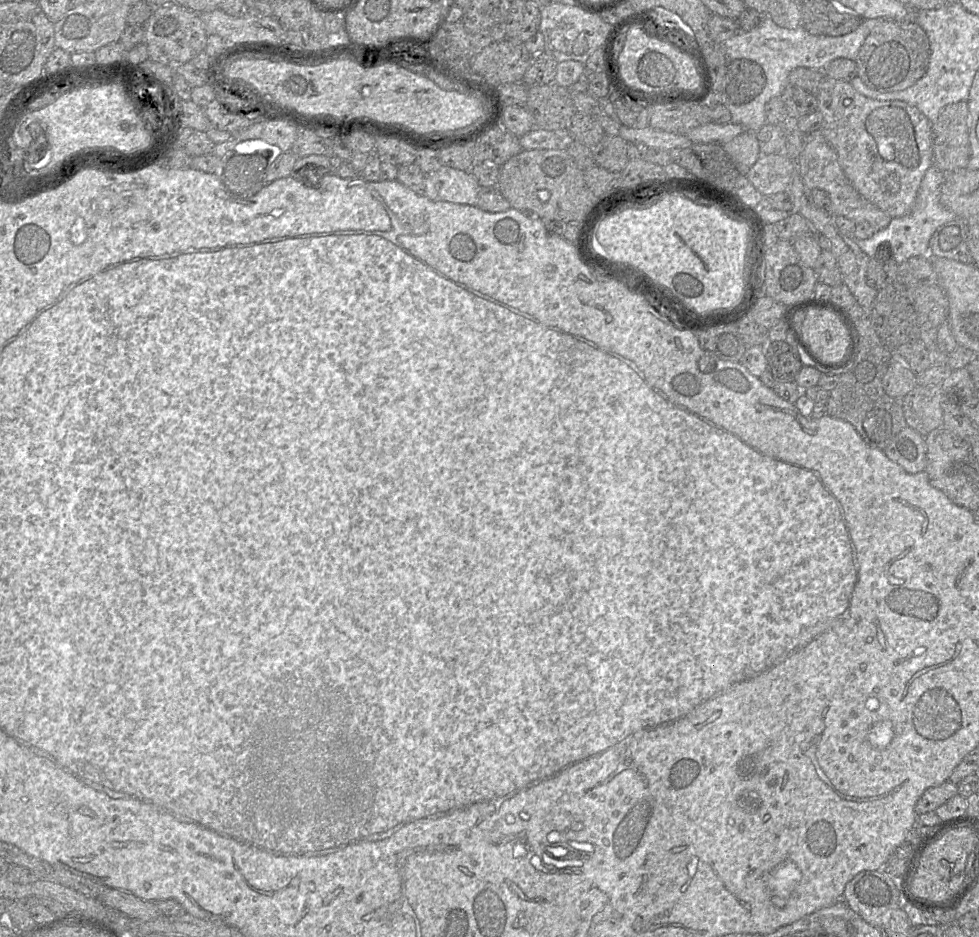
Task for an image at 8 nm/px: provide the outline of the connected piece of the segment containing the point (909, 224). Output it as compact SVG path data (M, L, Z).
M931 165L925 171L914 206L908 214L892 218L886 228L876 231L870 238L857 239L853 233L853 240L860 249L868 257L873 257L880 244L881 247L886 245L884 250L888 254L891 254L898 265L911 257L927 256L929 253L929 240L935 230L941 225L957 218L952 211L940 203L940 189L945 175L946 173L941 171L937 166Z

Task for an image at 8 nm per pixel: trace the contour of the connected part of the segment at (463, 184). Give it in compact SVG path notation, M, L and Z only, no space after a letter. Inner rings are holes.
M449 166L425 175L424 195L433 201L476 205L480 185L471 171Z

